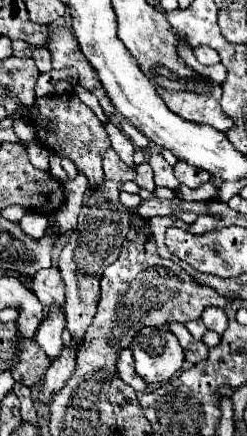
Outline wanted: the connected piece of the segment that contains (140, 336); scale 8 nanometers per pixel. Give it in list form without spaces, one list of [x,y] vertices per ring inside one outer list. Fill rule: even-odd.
[[[143,327],[131,343],[135,371],[145,383],[163,383],[183,365],[183,349],[175,335],[165,327]]]

